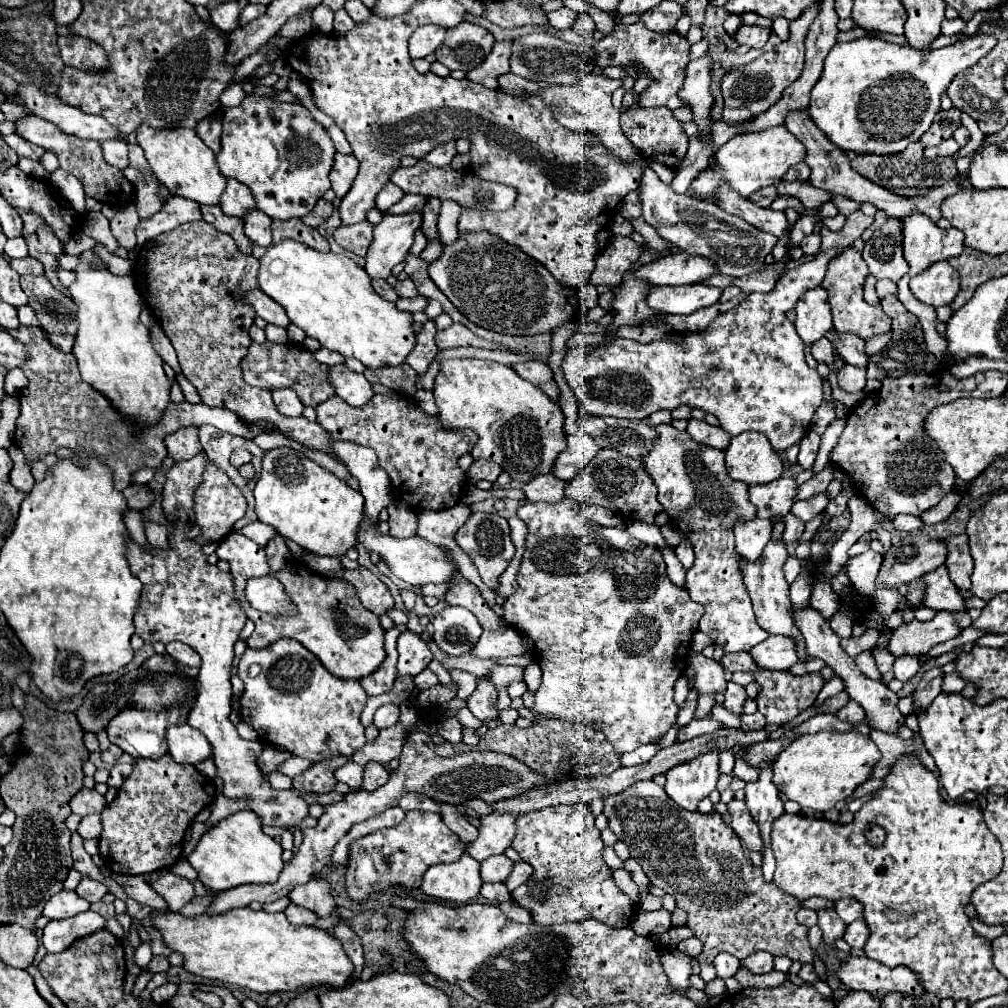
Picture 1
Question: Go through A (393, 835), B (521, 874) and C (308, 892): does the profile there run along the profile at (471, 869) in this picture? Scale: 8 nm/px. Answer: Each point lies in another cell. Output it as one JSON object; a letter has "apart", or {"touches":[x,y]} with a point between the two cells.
{"A":{"touches":[438,863]},"B":"apart","C":"apart"}

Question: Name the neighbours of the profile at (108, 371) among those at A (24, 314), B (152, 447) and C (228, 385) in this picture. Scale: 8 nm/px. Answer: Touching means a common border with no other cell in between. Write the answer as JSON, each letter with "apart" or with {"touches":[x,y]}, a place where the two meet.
{"A":"apart","B":{"touches":[111,402]},"C":{"touches":[136,287]}}

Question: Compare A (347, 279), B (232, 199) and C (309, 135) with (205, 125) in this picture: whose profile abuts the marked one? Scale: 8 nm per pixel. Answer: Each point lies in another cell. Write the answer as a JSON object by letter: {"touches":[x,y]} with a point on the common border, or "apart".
{"A":"apart","B":"apart","C":{"touches":[221,133]}}

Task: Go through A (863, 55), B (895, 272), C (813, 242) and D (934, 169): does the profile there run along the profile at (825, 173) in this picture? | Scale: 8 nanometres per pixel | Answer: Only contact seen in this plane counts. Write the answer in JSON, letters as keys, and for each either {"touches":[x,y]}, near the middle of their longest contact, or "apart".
{"A":{"touches":[823,132]},"B":{"touches":[895,216]},"C":"apart","D":{"touches":[892,191]}}

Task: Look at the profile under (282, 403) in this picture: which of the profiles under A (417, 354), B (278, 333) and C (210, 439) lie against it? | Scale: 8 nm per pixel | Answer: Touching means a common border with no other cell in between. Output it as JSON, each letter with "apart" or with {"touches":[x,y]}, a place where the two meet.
{"A":"apart","B":"apart","C":"apart"}

